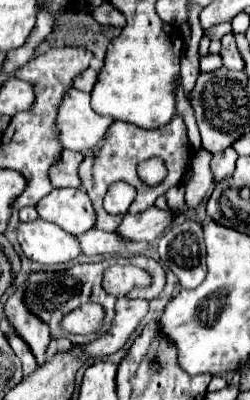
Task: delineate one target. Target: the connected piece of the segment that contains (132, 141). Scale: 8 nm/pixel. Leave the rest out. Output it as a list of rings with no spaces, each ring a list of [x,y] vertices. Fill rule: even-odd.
[[[177,114],[173,116],[171,124],[159,128],[159,130],[143,130],[135,124],[129,124],[129,122],[113,122],[111,128],[107,130],[107,136],[103,138],[103,144],[99,144],[99,148],[93,148],[87,158],[83,160],[83,164],[79,166],[79,176],[83,180],[83,190],[87,192],[87,196],[91,198],[93,206],[95,206],[95,214],[97,214],[97,222],[95,222],[95,228],[99,230],[107,230],[107,232],[113,232],[119,228],[123,216],[111,216],[105,212],[103,208],[103,196],[109,188],[109,184],[117,182],[117,180],[123,180],[127,184],[131,184],[135,190],[137,190],[137,198],[133,200],[133,204],[129,206],[129,214],[139,214],[143,210],[147,210],[149,206],[153,206],[153,202],[165,194],[171,186],[179,184],[187,166],[191,164],[191,158],[193,158],[193,152],[189,148],[189,140],[187,140],[187,128],[185,128],[185,122],[183,118]],[[159,152],[169,152],[167,156],[161,156]],[[153,156],[159,156],[165,160],[167,164],[167,178],[159,184],[159,186],[147,186],[139,180],[137,176],[137,166],[141,162],[153,158]]]

